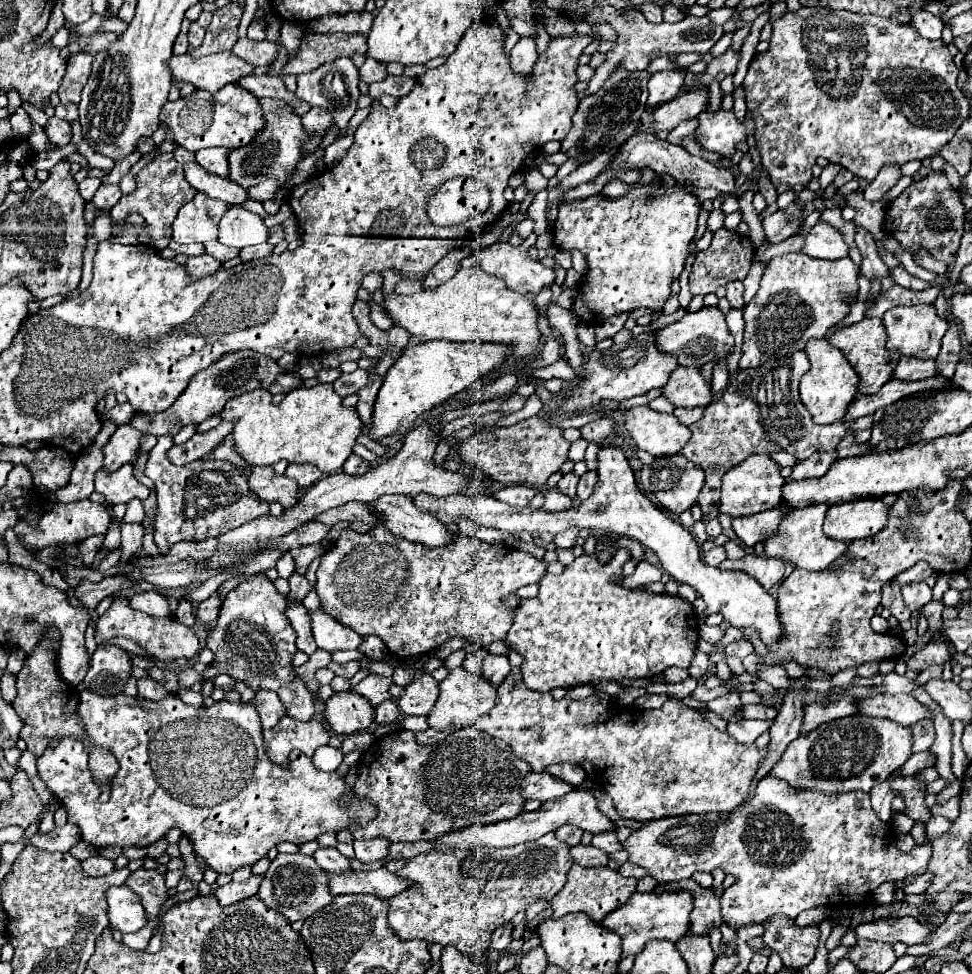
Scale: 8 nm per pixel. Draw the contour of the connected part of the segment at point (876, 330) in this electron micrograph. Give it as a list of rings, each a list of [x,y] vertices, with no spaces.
[[[863,319],[845,329],[837,329],[829,339],[829,343],[833,347],[841,349],[843,355],[847,357],[847,361],[851,363],[851,367],[859,373],[859,377],[861,377],[859,391],[861,393],[869,393],[869,395],[877,393],[893,377],[893,371],[901,359],[901,351],[889,351],[885,347],[885,341],[887,341],[887,335],[885,335],[885,327],[883,327],[881,319]]]

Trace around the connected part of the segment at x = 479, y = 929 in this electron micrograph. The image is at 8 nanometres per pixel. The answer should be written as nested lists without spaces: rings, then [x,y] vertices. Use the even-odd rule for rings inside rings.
[[[545,833],[535,841],[505,849],[483,847],[475,851],[431,851],[425,855],[417,855],[409,859],[407,865],[397,871],[397,875],[417,883],[419,891],[415,887],[415,891],[405,891],[403,895],[395,895],[395,899],[389,899],[389,925],[401,939],[423,939],[427,943],[453,945],[463,955],[481,957],[489,949],[491,935],[497,925],[511,921],[515,913],[525,911],[537,899],[551,901],[555,893],[565,885],[565,875],[573,865],[569,849],[571,847],[567,843],[561,843],[555,833]]]

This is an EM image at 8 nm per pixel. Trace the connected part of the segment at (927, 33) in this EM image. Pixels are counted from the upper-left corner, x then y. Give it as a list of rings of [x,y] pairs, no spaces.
[[[919,11],[919,13],[913,17],[911,25],[913,25],[925,39],[929,39],[929,41],[941,39],[941,31],[943,31],[943,27],[945,27],[945,23],[943,23],[939,17],[931,15],[929,11]]]

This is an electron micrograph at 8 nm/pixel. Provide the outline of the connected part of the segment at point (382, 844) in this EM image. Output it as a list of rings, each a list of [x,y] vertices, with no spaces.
[[[373,839],[373,841],[355,841],[355,859],[361,863],[373,863],[387,857],[389,843],[385,839]]]

